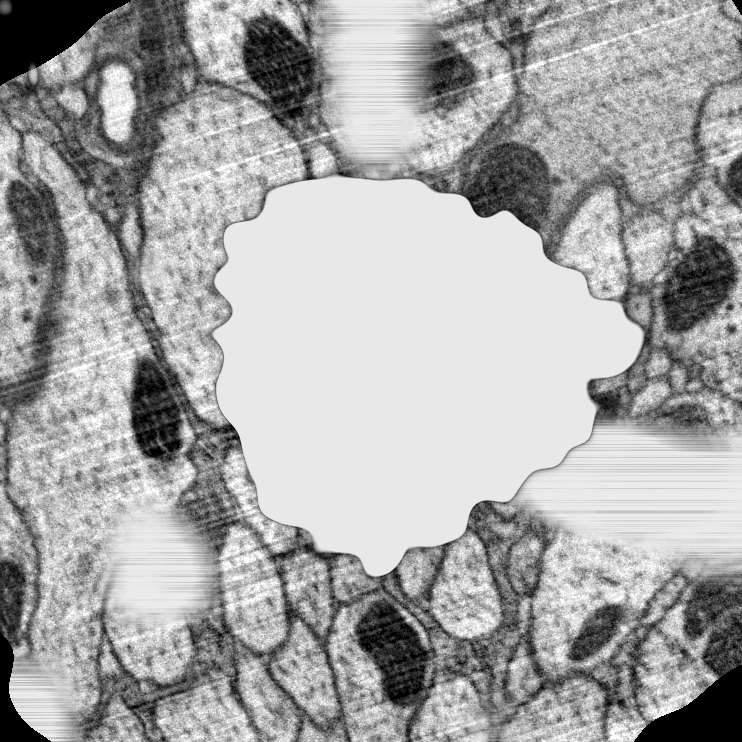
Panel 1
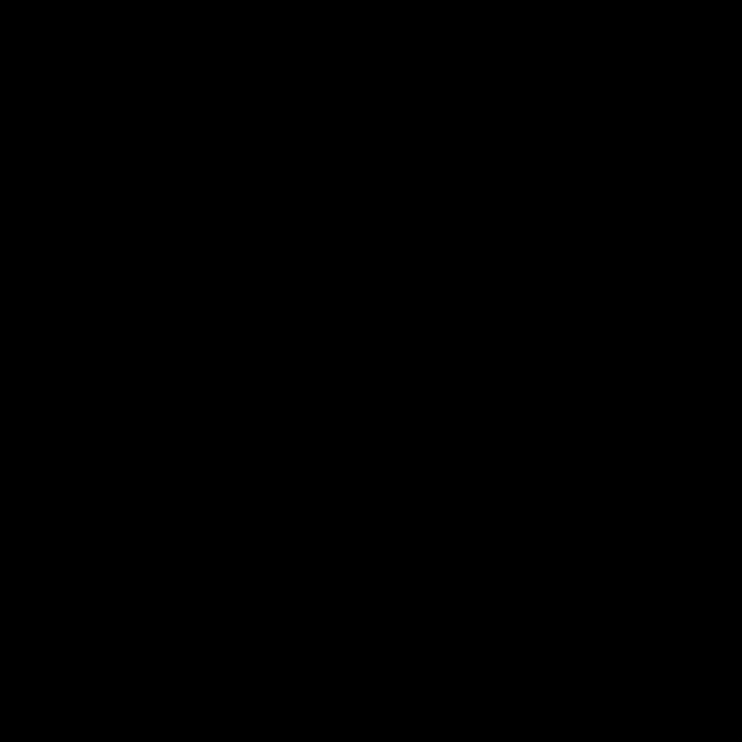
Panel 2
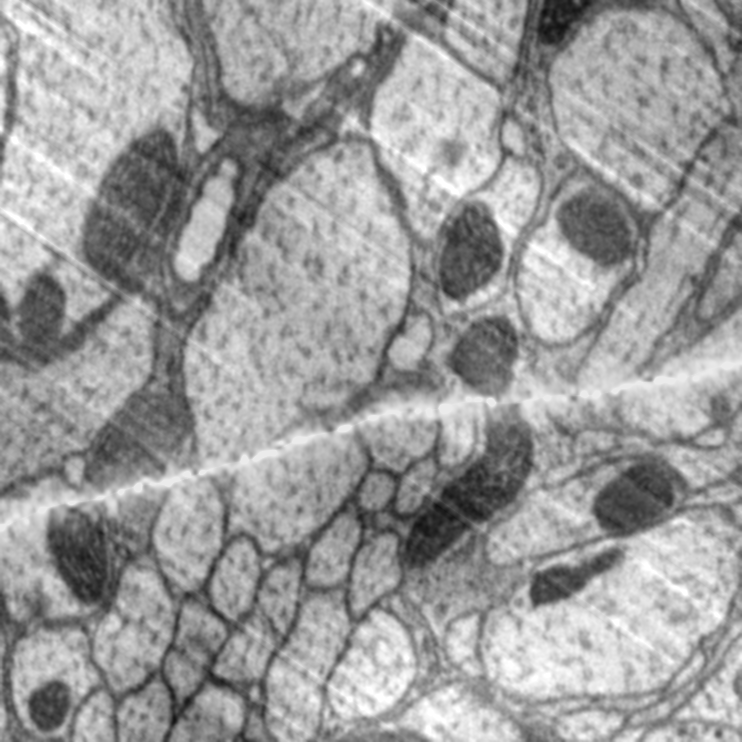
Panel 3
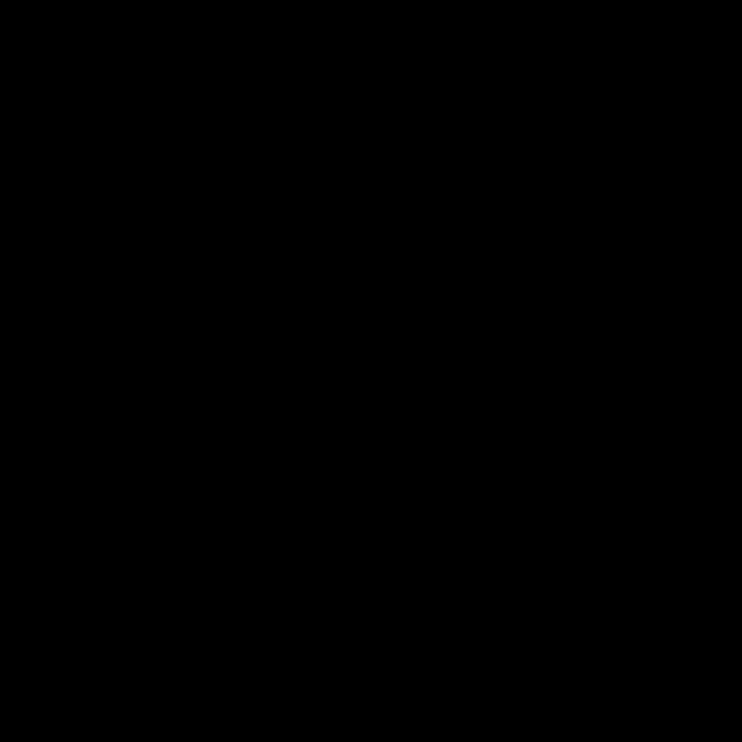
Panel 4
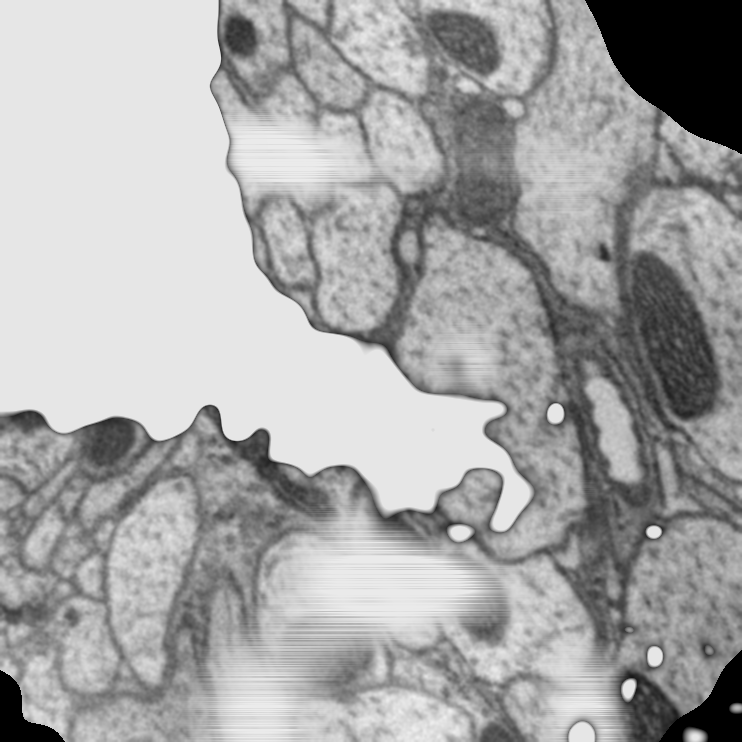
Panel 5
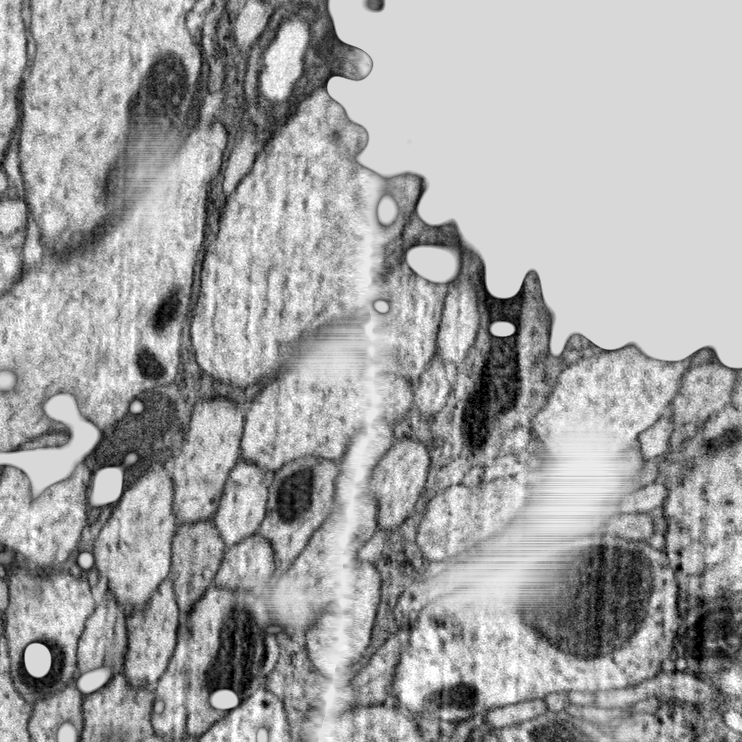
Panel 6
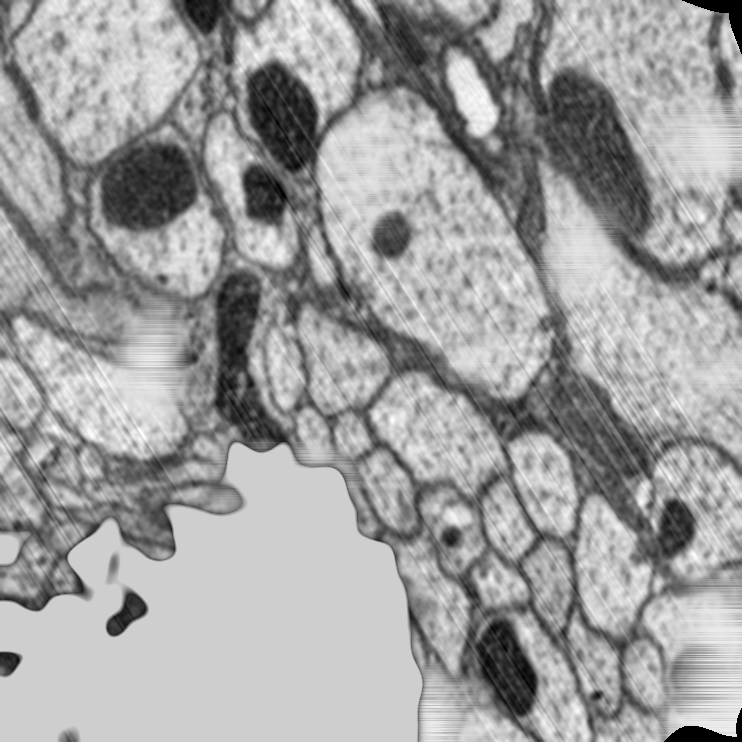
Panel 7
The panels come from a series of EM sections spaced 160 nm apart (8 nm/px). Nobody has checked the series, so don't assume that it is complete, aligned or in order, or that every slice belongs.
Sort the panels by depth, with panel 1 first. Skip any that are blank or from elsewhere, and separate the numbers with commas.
1, 6, 7, 5, 3

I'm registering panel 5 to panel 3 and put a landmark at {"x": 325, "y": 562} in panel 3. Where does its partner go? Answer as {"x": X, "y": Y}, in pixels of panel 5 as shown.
{"x": 271, "y": 197}

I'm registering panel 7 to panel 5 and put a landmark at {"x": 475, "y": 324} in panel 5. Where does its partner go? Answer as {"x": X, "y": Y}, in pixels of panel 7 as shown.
{"x": 477, "y": 330}

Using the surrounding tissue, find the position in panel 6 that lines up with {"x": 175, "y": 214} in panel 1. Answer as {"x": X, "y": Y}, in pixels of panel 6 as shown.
{"x": 288, "y": 143}

